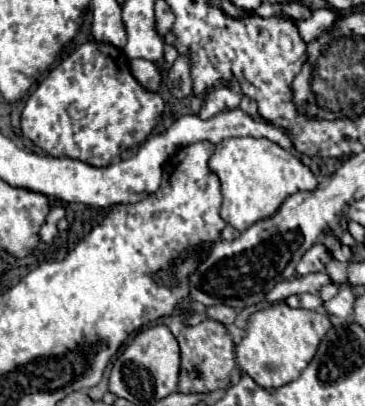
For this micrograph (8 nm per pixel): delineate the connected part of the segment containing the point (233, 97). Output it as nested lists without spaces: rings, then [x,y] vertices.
[[[213,88],[203,102],[199,118],[213,118],[225,110],[235,110],[241,102],[241,96],[229,88]]]

